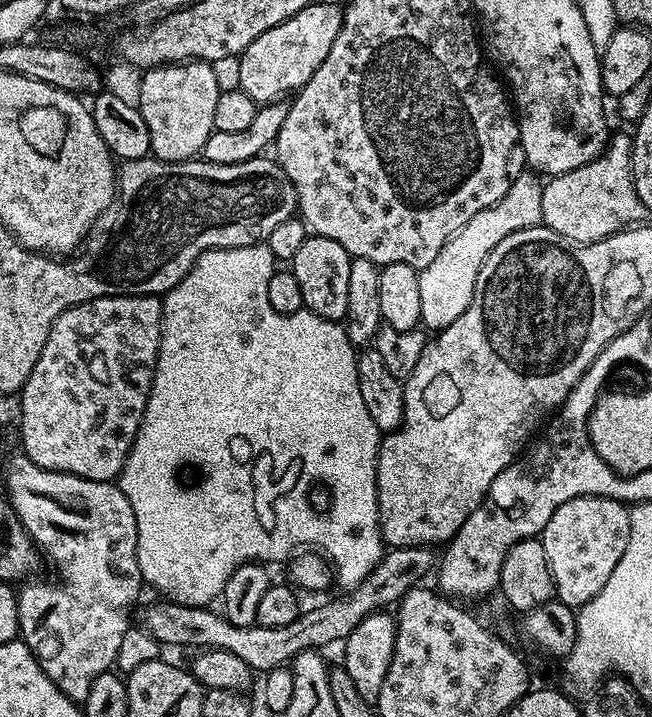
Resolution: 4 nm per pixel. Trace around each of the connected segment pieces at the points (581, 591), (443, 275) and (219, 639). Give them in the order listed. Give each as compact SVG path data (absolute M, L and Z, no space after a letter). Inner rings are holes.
M575 496L551 515L540 539L555 584L555 597L578 610L602 592L615 566L629 548L629 507L605 496Z
M525 170L514 178L510 190L502 194L494 206L486 206L486 210L478 210L462 230L458 230L438 250L438 258L430 262L430 266L419 269L420 281L418 294L422 294L422 310L420 324L433 333L441 332L450 322L458 322L462 314L466 314L466 306L474 298L474 286L478 282L478 274L494 246L502 242L502 238L510 238L518 230L537 227L542 221L542 190L545 181L535 171Z
M431 547L423 548L393 548L385 551L383 559L378 562L378 566L374 566L372 571L365 580L363 580L357 588L351 589L347 594L349 596L340 596L337 600L328 600L321 608L312 608L301 611L300 617L294 622L290 622L290 626L262 626L261 624L251 624L249 628L246 626L234 626L229 620L224 619L219 611L211 612L211 607L194 607L188 605L178 605L169 602L159 602L160 604L152 604L138 620L139 627L143 628L147 635L152 636L161 645L177 644L180 648L196 648L195 650L226 650L230 654L234 654L237 658L242 658L242 662L246 662L246 666L252 669L253 673L263 674L291 665L293 658L302 652L311 650L324 650L327 644L342 642L354 630L354 626L358 626L358 622L362 622L370 614L391 609L393 606L399 605L400 601L410 589L423 585L424 580L428 576L428 571L435 569L438 564L438 556L436 556Z

